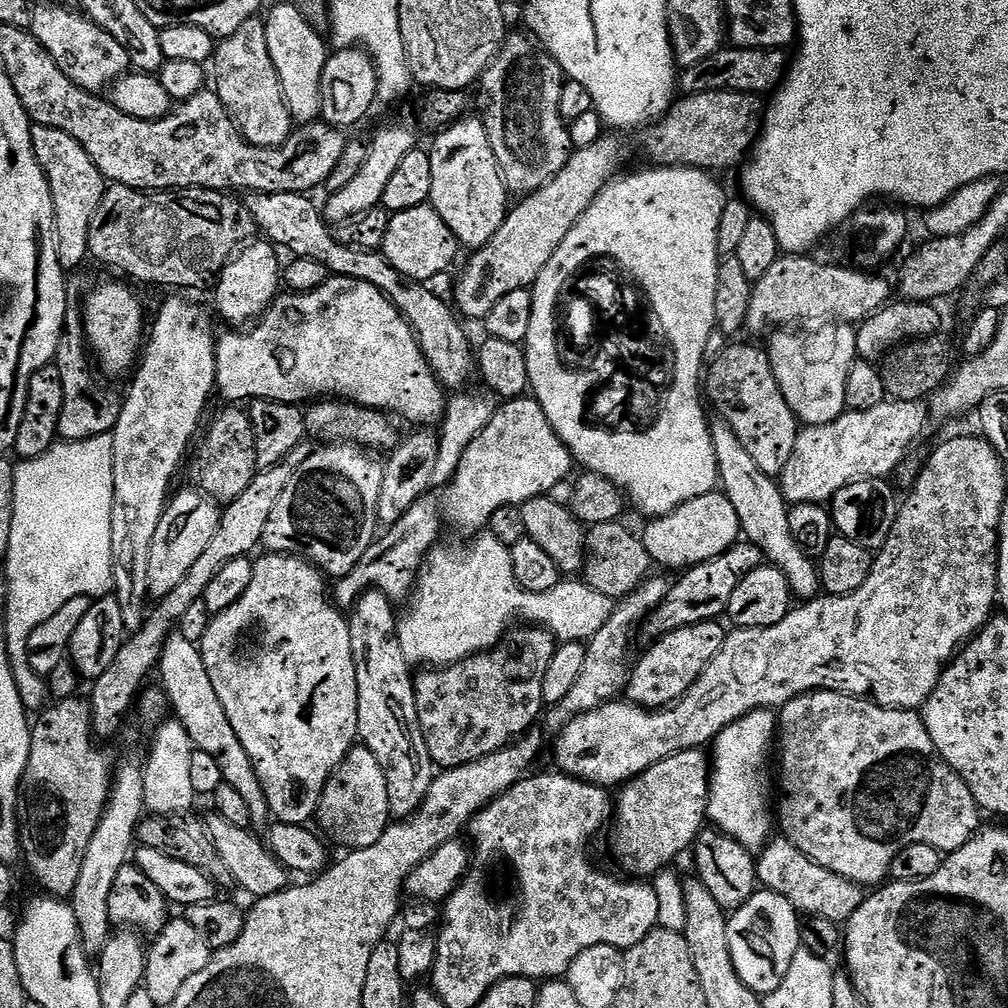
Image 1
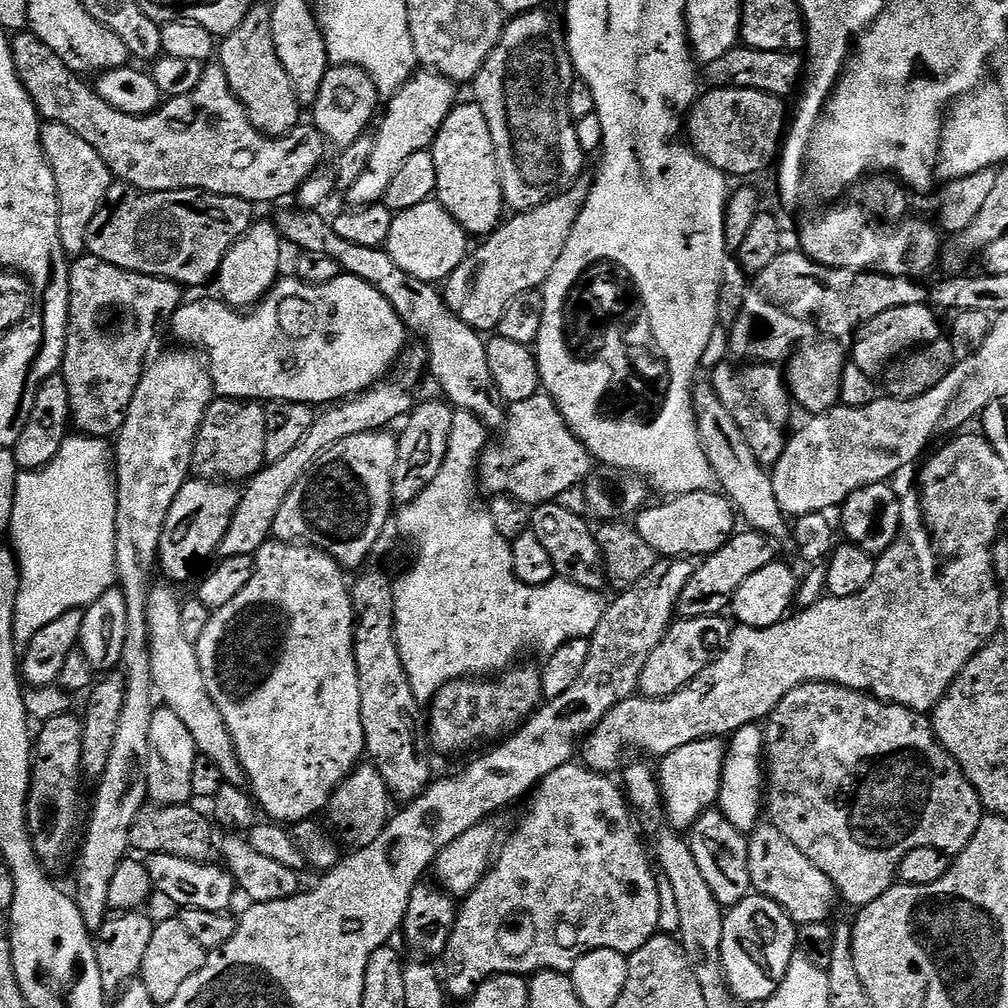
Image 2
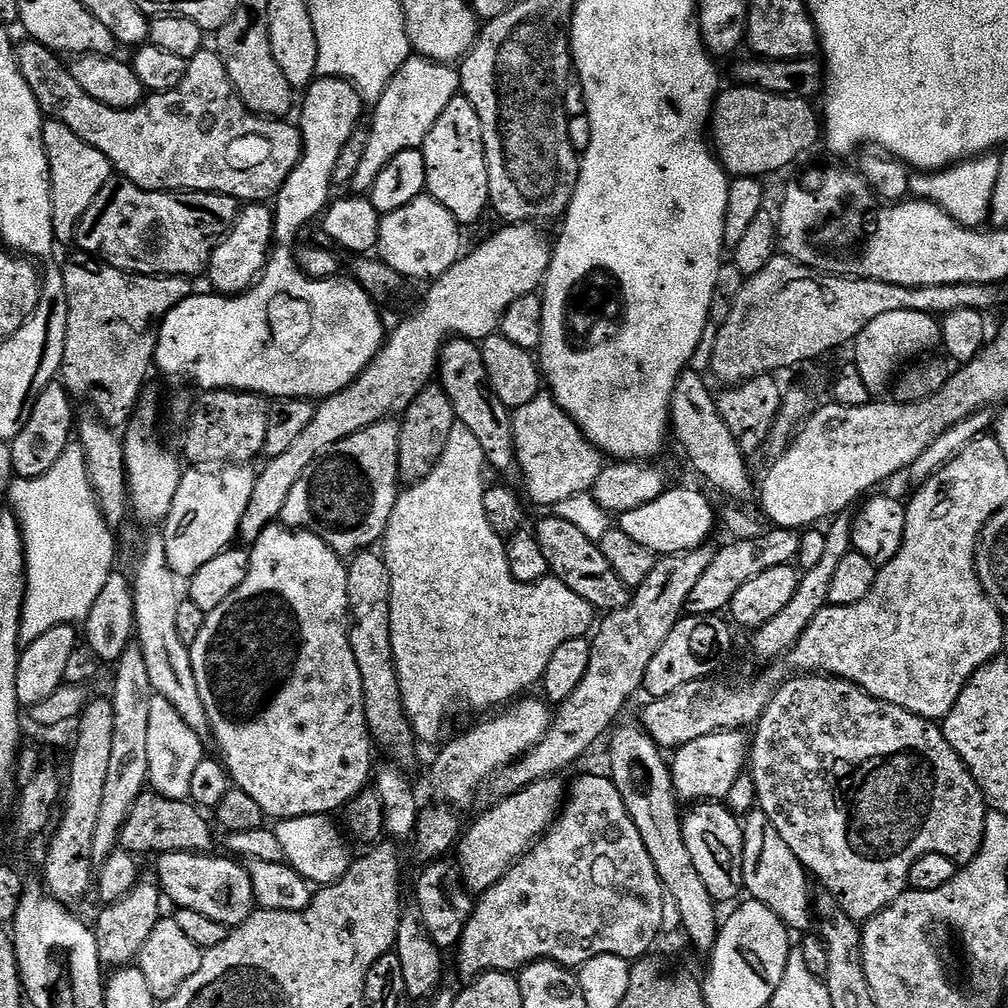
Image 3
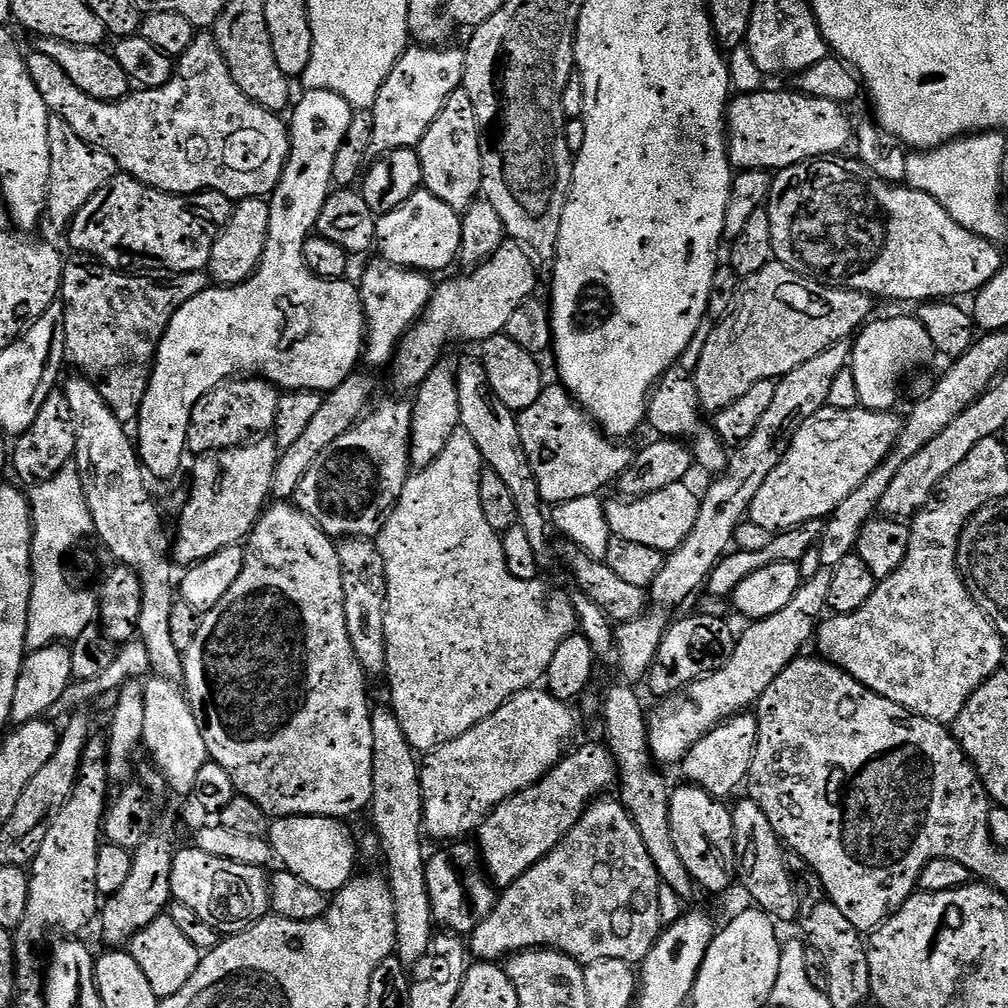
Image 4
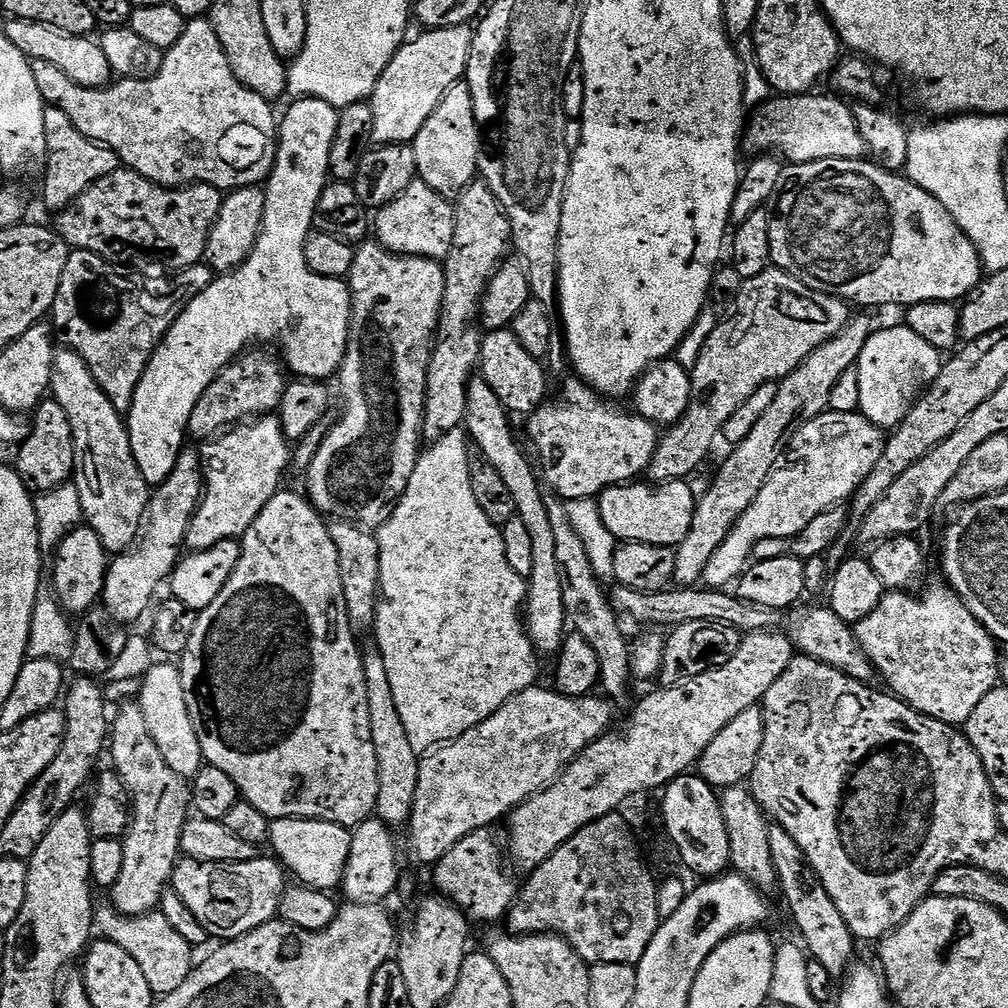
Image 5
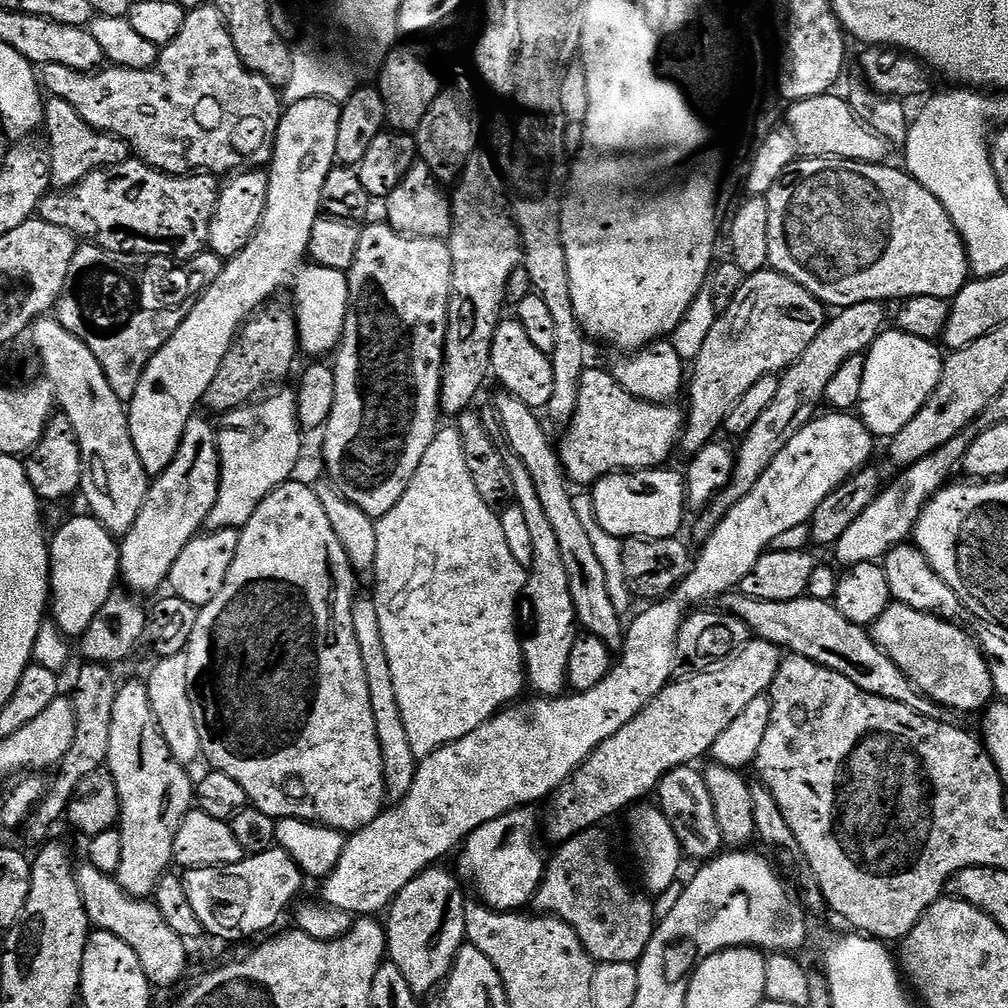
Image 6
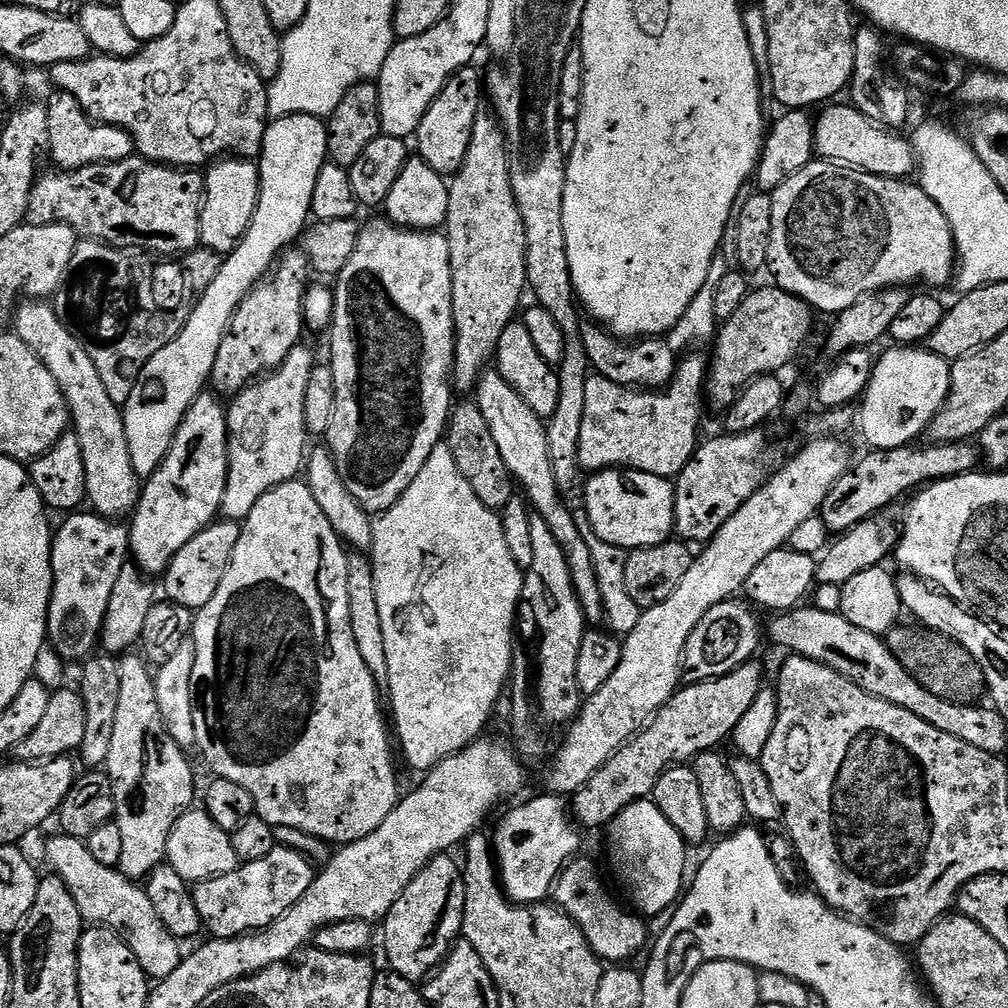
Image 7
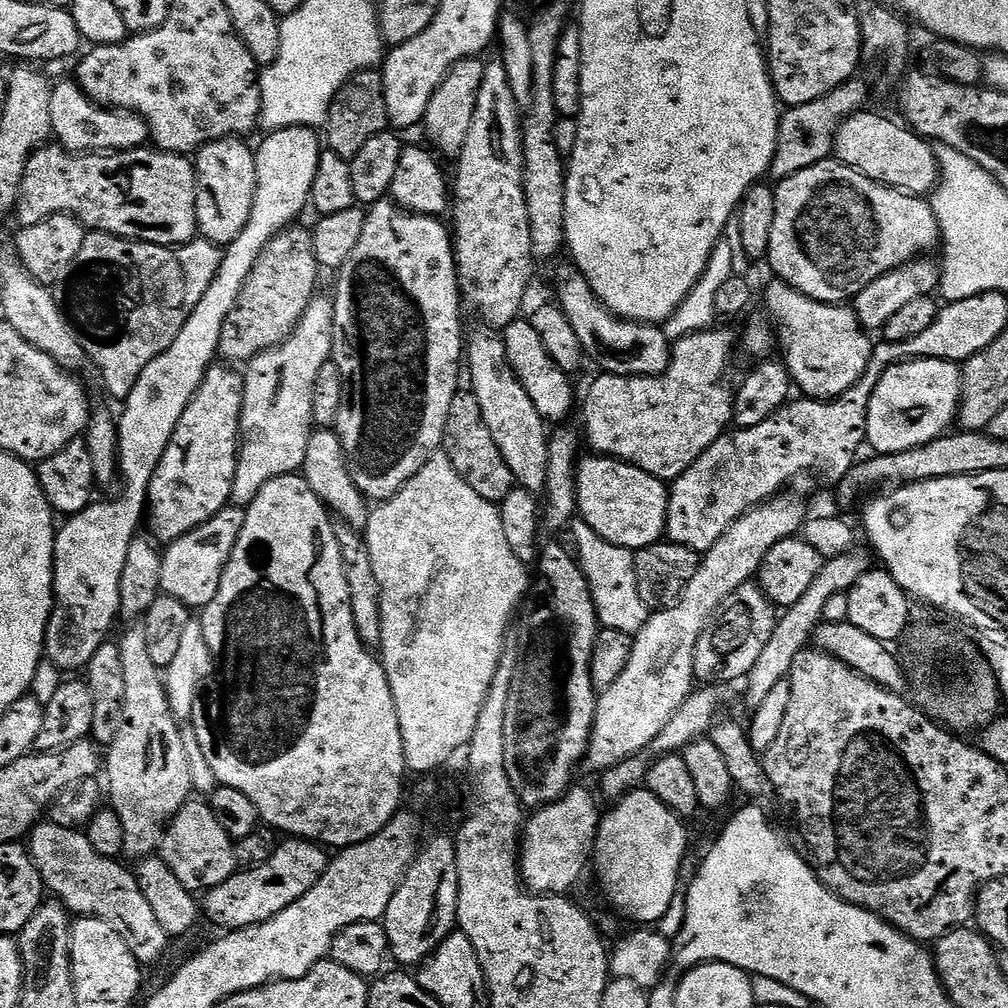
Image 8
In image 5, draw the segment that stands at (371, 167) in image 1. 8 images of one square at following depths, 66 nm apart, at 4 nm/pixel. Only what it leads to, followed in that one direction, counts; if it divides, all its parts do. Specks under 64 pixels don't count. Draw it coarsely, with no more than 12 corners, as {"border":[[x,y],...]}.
{"border":[[468,24],[400,45],[372,91],[372,139],[411,144],[465,79]]}

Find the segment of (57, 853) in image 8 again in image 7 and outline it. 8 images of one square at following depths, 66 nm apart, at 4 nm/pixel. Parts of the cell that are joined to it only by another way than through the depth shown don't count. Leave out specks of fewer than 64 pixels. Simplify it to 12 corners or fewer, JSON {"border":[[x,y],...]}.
{"border":[[56,834],[49,869],[89,925],[117,932],[149,981],[178,970],[181,941],[147,891]]}

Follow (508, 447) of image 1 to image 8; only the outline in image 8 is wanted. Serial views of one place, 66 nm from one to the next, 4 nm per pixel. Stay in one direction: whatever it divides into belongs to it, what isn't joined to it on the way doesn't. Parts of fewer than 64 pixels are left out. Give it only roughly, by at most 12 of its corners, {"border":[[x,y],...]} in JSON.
{"border":[[683,336],[660,376],[597,375],[586,444],[665,482],[732,424],[738,336]]}

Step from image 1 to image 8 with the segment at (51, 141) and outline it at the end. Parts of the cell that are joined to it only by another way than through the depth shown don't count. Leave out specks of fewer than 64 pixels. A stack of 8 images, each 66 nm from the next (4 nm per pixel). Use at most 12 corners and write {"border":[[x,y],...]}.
{"border":[[75,79],[53,83],[52,135],[73,154],[149,143],[134,112],[95,104]]}

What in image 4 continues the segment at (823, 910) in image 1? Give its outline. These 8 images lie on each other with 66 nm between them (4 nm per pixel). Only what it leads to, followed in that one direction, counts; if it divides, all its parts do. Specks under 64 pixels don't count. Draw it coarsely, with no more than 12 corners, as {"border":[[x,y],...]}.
{"border":[[757,800],[732,808],[738,880],[777,921],[800,915],[785,845]]}

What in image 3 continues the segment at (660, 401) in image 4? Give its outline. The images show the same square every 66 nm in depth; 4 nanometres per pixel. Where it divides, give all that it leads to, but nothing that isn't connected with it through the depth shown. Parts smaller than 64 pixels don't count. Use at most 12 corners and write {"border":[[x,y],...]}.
{"border":[[685,370],[670,428],[700,476],[753,495],[746,453],[705,377]]}

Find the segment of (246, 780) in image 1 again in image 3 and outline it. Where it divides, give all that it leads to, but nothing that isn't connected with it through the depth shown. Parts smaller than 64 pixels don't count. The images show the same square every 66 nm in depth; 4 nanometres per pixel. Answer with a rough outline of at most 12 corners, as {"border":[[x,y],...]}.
{"border":[[163,535],[134,575],[135,639],[153,693],[200,737],[210,718],[189,645],[182,588]]}

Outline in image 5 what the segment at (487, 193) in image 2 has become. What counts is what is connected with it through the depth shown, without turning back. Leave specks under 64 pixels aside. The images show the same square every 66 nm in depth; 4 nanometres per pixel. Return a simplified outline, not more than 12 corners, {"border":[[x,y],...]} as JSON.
{"border":[[467,79],[446,90],[411,145],[416,175],[455,198],[480,170]]}

